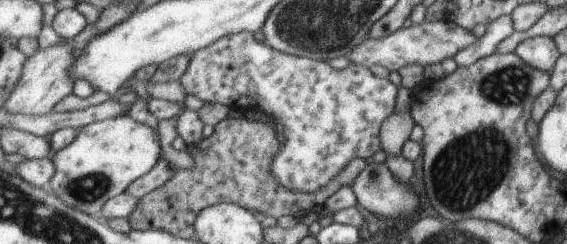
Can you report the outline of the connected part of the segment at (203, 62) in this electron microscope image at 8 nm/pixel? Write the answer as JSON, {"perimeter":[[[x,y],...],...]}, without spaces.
{"perimeter":[[[248,31],[222,37],[215,44],[193,54],[180,80],[188,94],[204,103],[222,103],[231,108],[260,111],[276,117],[284,127],[284,143],[280,144],[280,153],[272,161],[272,173],[276,173],[284,189],[304,193],[314,193],[316,189],[323,188],[348,163],[365,159],[378,151],[380,123],[394,111],[398,93],[396,85],[388,78],[375,77],[368,67],[349,63],[343,69],[336,70],[320,60],[280,53],[265,41],[254,39]]]}

